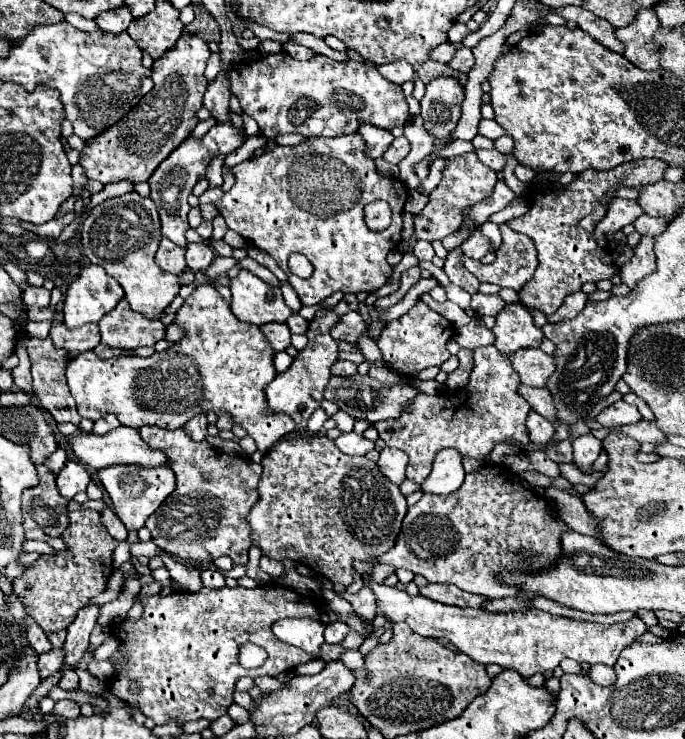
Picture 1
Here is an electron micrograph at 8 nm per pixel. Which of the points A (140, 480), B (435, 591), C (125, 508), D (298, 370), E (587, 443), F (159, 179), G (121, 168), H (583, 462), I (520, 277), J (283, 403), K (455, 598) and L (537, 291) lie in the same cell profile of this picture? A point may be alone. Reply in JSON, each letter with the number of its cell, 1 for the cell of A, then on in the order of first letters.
{"A":1,"B":2,"C":1,"D":3,"E":4,"F":5,"G":6,"H":4,"I":7,"J":3,"K":2,"L":8}

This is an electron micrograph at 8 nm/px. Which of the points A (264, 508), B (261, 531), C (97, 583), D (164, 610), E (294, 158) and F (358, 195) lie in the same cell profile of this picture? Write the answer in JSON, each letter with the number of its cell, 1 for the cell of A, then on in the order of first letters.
{"A":1,"B":1,"C":2,"D":3,"E":4,"F":4}

